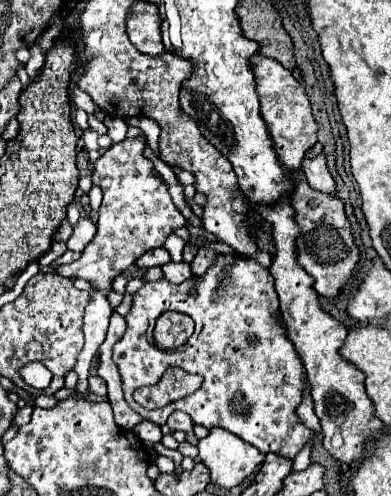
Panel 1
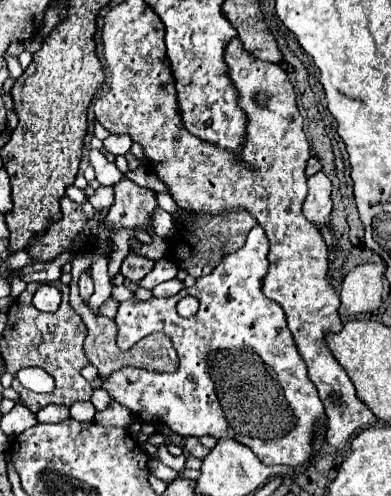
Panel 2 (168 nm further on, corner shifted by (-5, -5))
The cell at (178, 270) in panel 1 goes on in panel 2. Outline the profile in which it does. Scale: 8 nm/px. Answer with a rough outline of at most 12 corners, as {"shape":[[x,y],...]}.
{"shape":[[178,278],[158,284],[154,296],[174,296],[184,288]]}

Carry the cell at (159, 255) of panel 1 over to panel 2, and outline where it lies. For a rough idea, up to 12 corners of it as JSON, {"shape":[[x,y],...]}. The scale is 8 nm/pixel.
{"shape":[[128,254],[122,262],[124,278],[140,282],[154,260]]}

